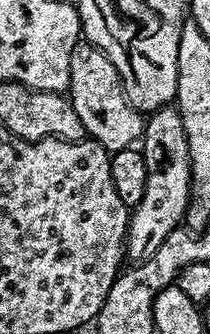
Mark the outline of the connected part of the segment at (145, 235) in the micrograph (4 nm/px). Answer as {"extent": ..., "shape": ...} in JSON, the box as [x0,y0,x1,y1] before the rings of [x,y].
{"extent":[125,106,191,264],"shape":[[[163,106],[146,115],[141,149],[147,165],[145,196],[141,196],[139,203],[130,211],[125,243],[126,257],[132,258],[132,263],[135,264],[153,256],[153,252],[161,248],[163,241],[173,231],[180,229],[187,212],[187,204],[191,200],[189,140],[185,140],[185,128],[181,124],[178,106]]]}

